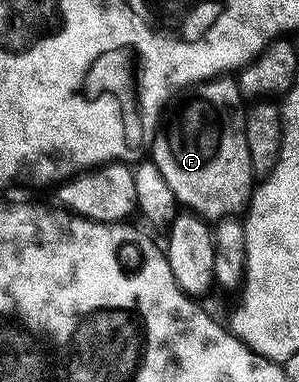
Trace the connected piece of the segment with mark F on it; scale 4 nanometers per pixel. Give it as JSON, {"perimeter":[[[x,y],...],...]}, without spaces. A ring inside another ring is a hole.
{"perimeter":[[[217,77],[189,86],[183,93],[177,94],[160,116],[160,126],[152,138],[150,161],[158,165],[162,177],[166,177],[166,185],[170,185],[177,204],[184,206],[185,203],[189,212],[205,221],[235,216],[247,208],[252,198],[254,172],[250,165],[250,149],[246,145],[245,114],[246,99],[240,93],[239,82],[232,77]]]}

